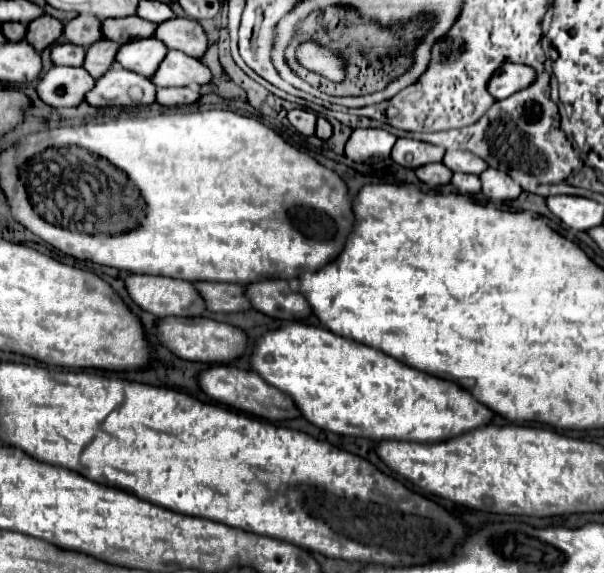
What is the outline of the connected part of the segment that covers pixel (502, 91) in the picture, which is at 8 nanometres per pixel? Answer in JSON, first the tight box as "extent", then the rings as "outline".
{"extent":[487,63,535,99],"outline":[[[505,63],[487,83],[487,91],[495,99],[507,99],[509,95],[521,91],[523,87],[531,85],[535,79],[535,71],[527,65]]]}

